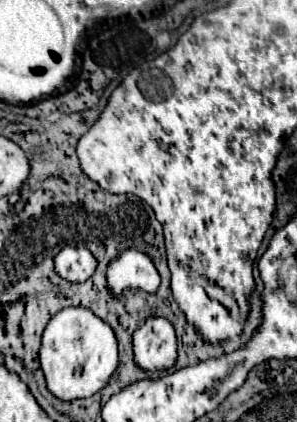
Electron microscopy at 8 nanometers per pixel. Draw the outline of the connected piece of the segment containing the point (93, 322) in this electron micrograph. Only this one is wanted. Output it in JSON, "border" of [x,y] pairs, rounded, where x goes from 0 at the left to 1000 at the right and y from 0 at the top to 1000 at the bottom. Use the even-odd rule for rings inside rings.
{"border":[[[219,727],[158,765],[138,827],[138,874],[152,884],[158,922],[205,950],[279,945],[333,931],[401,865],[401,827],[380,780],[286,727]]]}

